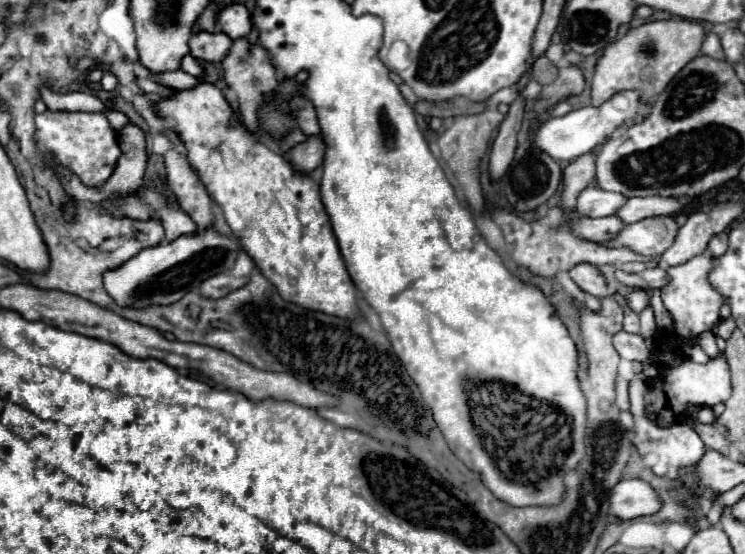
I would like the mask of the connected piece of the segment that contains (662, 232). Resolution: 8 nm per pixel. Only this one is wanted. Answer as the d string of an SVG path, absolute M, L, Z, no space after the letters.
M650 217L626 225L606 245L626 245L640 255L662 255L674 243L678 229L674 217Z

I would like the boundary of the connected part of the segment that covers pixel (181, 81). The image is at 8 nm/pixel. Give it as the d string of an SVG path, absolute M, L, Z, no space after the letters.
M174 71L174 73L162 73L162 75L150 75L154 81L168 85L168 87L176 87L178 91L186 91L186 89L194 89L200 81L184 71Z

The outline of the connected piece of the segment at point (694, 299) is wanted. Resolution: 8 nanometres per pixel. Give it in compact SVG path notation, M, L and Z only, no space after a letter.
M710 253L696 255L694 259L668 269L670 283L662 289L662 301L674 317L674 333L676 333L676 338L669 339L688 339L690 341L696 335L700 335L702 331L710 331L712 327L716 327L720 323L720 319L722 319L720 307L724 305L724 299L722 299L722 295L718 295L718 291L714 291L714 287L710 287L708 275L712 269L714 269L714 257Z

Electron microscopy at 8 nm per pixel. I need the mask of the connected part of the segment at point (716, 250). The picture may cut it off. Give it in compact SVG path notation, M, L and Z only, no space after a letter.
M718 233L712 237L712 241L708 243L708 251L714 255L714 257L720 257L726 253L726 247L728 247L728 233Z

